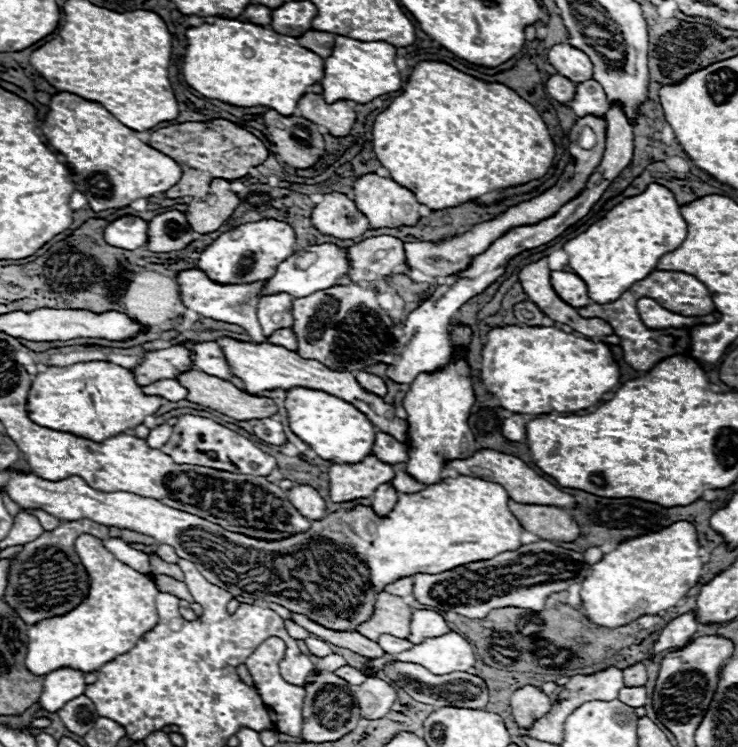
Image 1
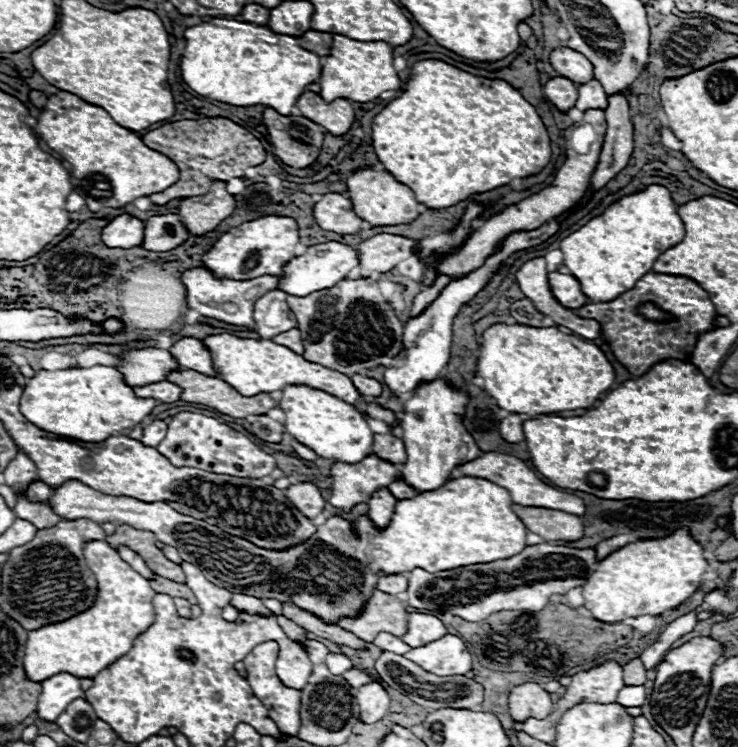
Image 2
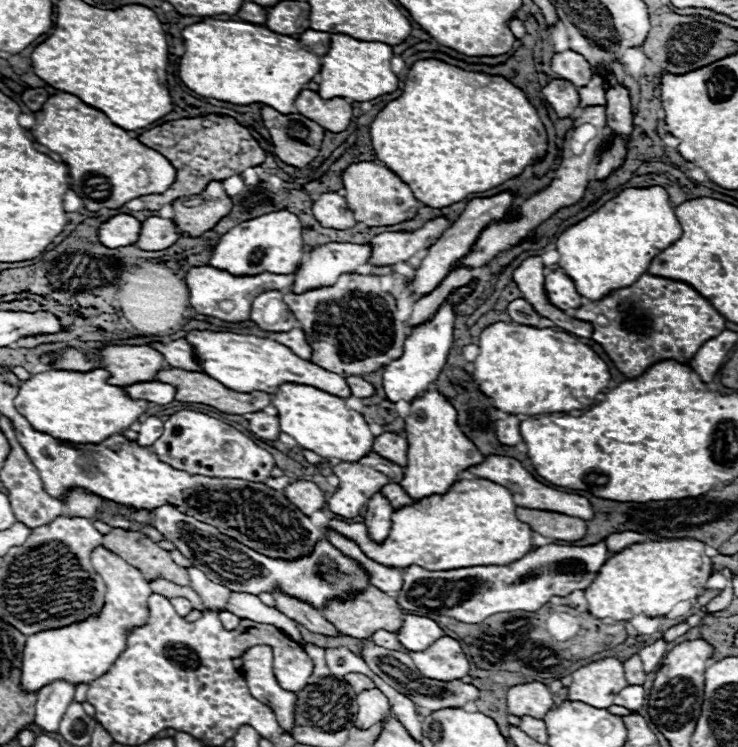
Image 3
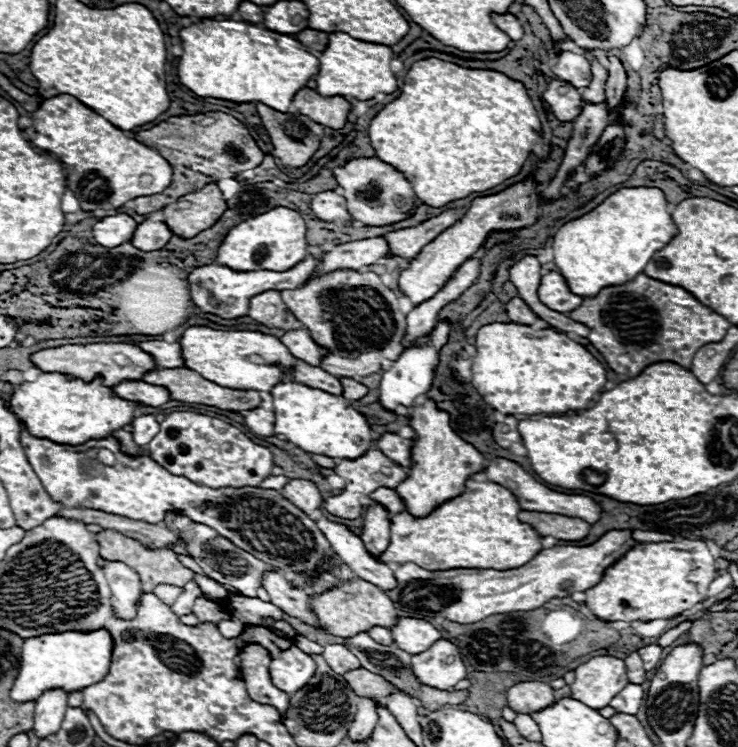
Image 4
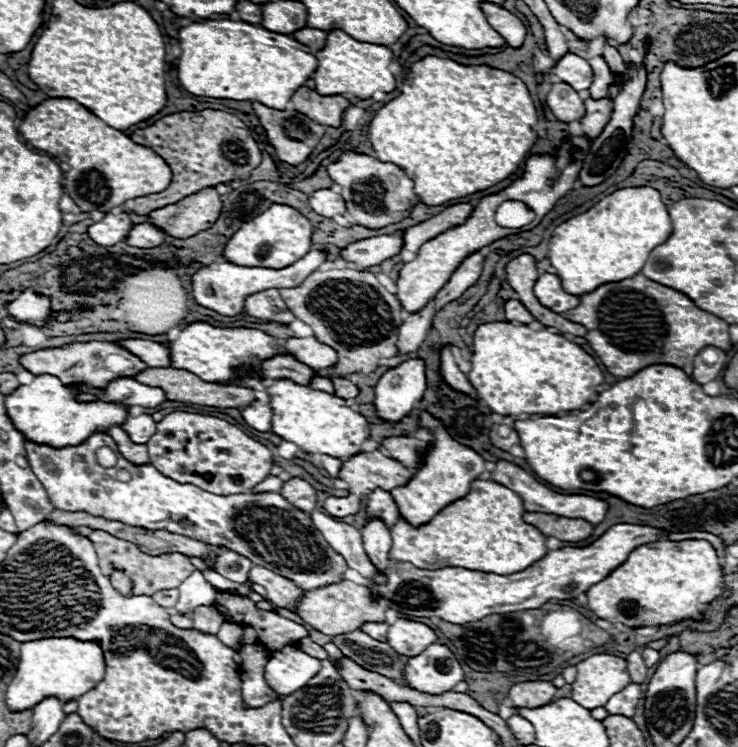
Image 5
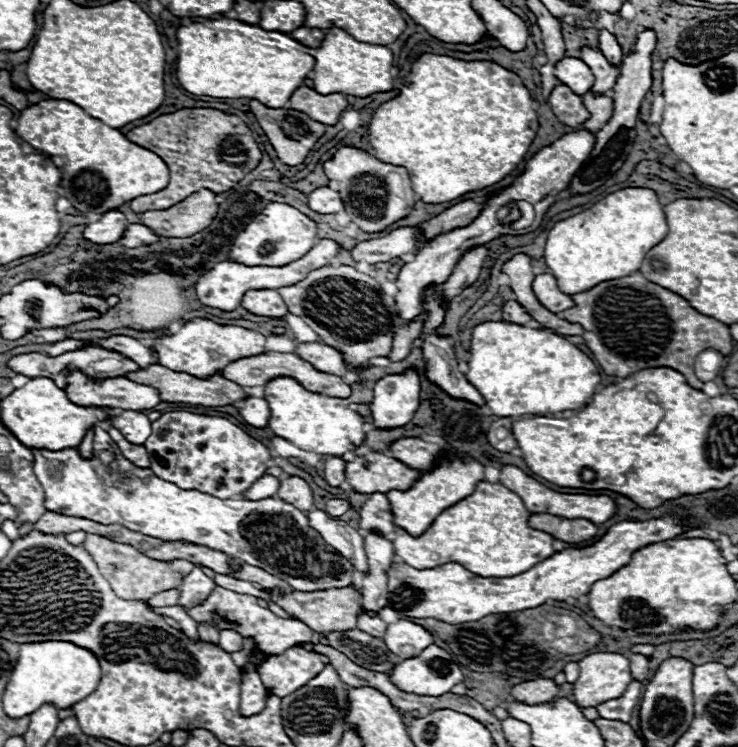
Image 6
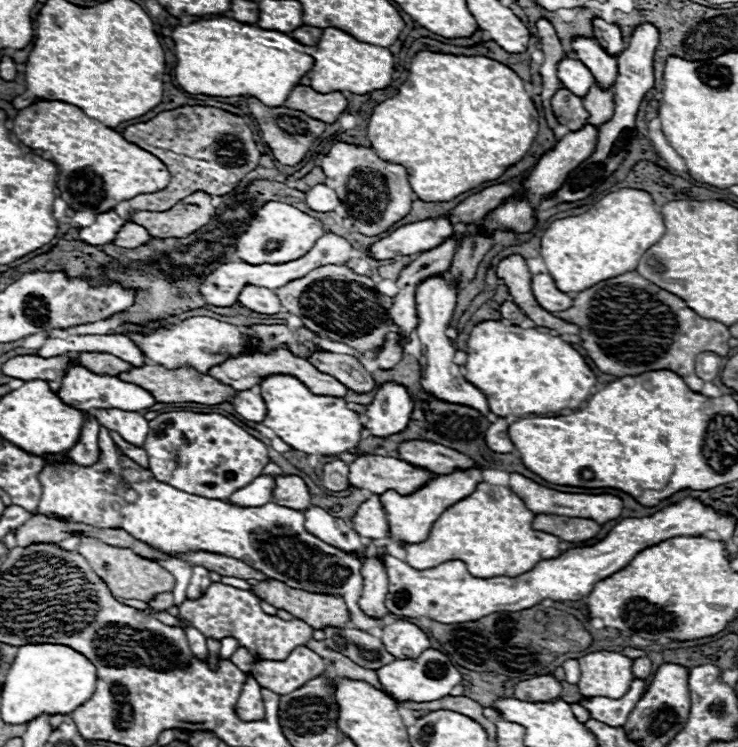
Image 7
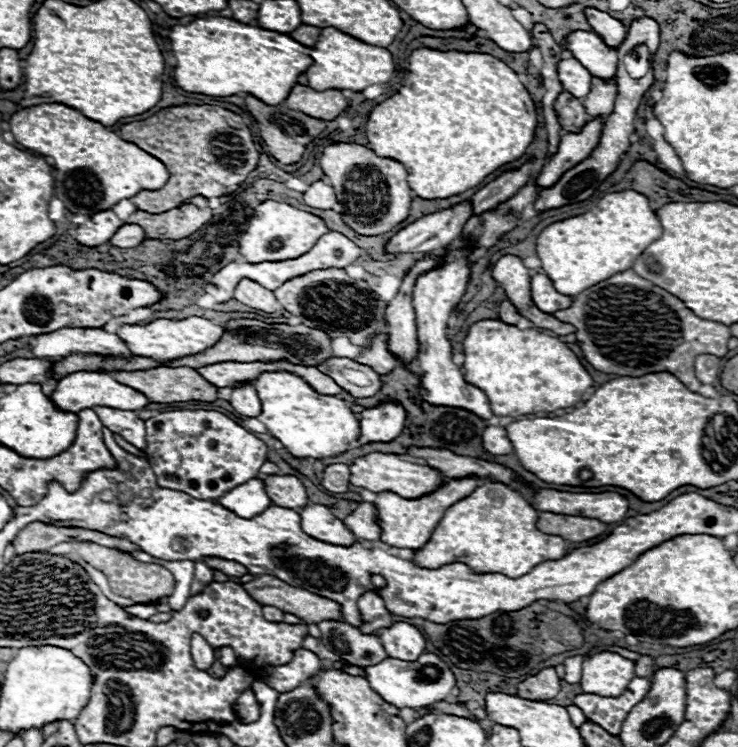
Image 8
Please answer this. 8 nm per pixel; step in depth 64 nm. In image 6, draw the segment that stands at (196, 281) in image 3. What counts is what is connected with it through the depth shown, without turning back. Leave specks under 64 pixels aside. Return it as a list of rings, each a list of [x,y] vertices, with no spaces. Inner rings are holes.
[[[322,238],[306,256],[302,256],[300,260],[294,260],[286,266],[246,266],[246,264],[238,264],[238,262],[222,262],[222,264],[216,264],[204,276],[200,276],[200,280],[196,284],[196,294],[204,306],[212,306],[212,308],[220,308],[220,310],[230,312],[240,304],[244,292],[248,292],[250,288],[274,288],[274,290],[278,290],[282,286],[296,284],[296,282],[304,280],[304,276],[308,276],[308,272],[312,272],[314,268],[328,264],[334,256],[340,254],[340,250],[342,250],[342,246],[336,240]]]

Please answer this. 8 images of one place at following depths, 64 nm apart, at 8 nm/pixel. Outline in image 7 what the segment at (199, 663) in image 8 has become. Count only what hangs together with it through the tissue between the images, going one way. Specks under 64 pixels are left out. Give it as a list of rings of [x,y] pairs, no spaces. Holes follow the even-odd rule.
[[[188,628],[188,630],[186,630],[186,636],[188,636],[188,644],[190,644],[192,654],[194,654],[198,660],[208,660],[206,638],[204,638],[196,628]]]

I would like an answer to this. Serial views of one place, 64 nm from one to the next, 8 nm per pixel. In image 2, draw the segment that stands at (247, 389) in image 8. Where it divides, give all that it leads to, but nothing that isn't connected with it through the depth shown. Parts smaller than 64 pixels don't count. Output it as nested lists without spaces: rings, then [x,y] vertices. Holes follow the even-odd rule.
[[[266,414],[262,416],[246,416],[246,420],[250,422],[250,432],[254,436],[258,436],[260,440],[266,440],[266,442],[280,442],[282,440],[282,424],[268,418]]]

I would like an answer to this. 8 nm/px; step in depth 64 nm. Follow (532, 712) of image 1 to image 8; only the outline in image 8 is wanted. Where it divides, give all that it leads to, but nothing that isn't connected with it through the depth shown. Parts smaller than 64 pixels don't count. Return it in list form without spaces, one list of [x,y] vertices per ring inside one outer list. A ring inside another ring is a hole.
[[[544,668],[536,676],[518,684],[518,696],[528,700],[548,700],[560,692],[560,678],[554,668]]]

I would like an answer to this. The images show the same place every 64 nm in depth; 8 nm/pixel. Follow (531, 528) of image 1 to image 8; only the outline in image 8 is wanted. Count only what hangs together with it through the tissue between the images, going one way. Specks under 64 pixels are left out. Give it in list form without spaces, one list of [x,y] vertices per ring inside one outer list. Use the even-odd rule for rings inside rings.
[[[540,512],[536,526],[546,534],[558,534],[570,542],[584,542],[596,538],[608,528],[606,522],[600,522],[596,518],[582,518],[554,512]]]

